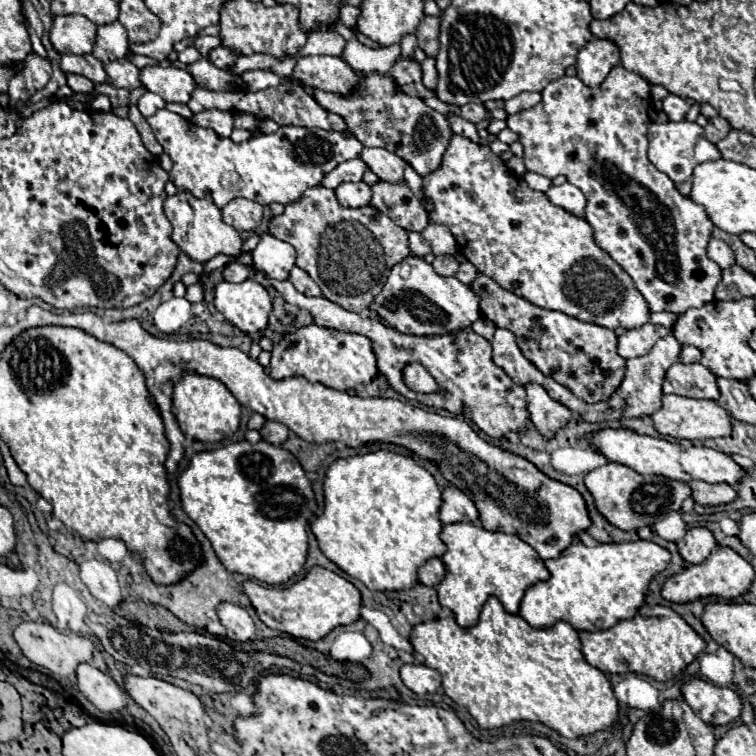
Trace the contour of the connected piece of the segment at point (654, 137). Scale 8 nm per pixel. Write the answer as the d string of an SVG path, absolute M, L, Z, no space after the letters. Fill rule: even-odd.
M652 122L648 126L648 140L650 140L650 146L648 146L648 160L664 174L670 176L670 180L676 184L676 188L688 196L690 192L690 186L692 186L692 170L706 162L706 160L716 160L720 158L720 152L718 148L708 142L702 134L702 128L696 124L696 122Z

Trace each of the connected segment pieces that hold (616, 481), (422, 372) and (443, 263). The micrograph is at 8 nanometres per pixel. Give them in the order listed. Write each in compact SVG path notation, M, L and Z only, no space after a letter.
M612 462L586 474L584 484L594 498L596 510L612 526L620 530L638 530L644 526L652 526L658 518L666 516L668 512L680 510L682 502L690 496L690 488L684 482L668 480L666 476L654 476L654 474L644 476L628 466L612 464Z
M408 364L404 370L404 380L408 388L414 392L436 392L438 390L436 380L420 364Z
M438 256L432 266L440 276L454 276L458 270L458 260L454 256Z

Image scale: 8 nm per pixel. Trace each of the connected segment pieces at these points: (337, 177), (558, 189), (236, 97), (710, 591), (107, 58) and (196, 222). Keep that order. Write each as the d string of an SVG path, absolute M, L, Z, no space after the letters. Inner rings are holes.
M360 158L348 160L344 164L338 164L332 172L328 172L328 176L324 176L324 180L320 182L320 186L334 190L334 188L338 188L344 182L360 182L362 174L366 170L368 170L368 166Z
M560 184L560 186L550 186L546 192L548 200L568 212L572 212L574 216L584 216L584 206L586 206L586 198L584 194L574 186L574 184Z
M280 84L276 88L266 88L266 90L258 90L258 92L250 92L248 88L234 90L234 92L216 92L216 90L206 90L202 86L196 86L186 106L192 112L202 112L202 110L210 110L210 108L226 110L226 112L234 110L234 112L252 114L260 120L270 118L278 126L292 124L292 126L304 126L304 128L322 128L322 130L344 132L344 136L352 136L352 132L348 132L348 126L344 124L342 116L336 116L334 112L328 112L326 108L320 108L320 104L316 104L314 96L298 84Z
M718 546L704 562L686 566L684 572L670 576L664 586L662 586L662 596L668 602L692 602L696 598L706 598L706 596L722 596L722 598L736 598L744 594L754 580L754 570L752 566L732 548Z
M114 20L112 24L102 24L96 30L92 56L100 62L112 62L128 54L128 34L126 28Z
M176 192L174 196L168 196L164 202L164 214L172 224L172 242L192 260L196 262L208 262L216 254L236 256L242 248L240 234L222 222L220 208L208 200L200 200L192 196L192 192Z

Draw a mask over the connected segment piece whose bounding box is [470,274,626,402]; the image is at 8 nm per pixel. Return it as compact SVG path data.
M478 274L470 288L480 296L480 312L498 328L514 332L520 350L542 374L550 374L558 384L566 386L574 396L586 402L604 402L620 386L624 378L624 358L616 352L616 332L564 316L564 312L546 310L500 288L492 278Z

